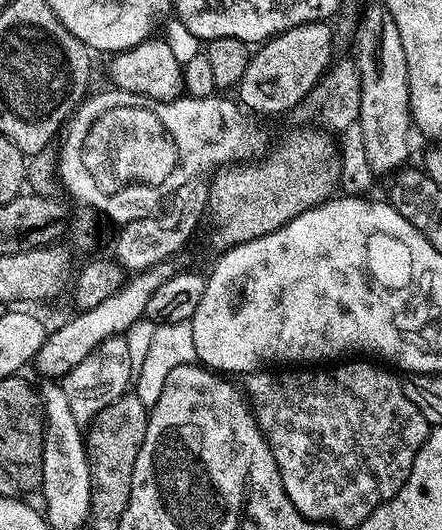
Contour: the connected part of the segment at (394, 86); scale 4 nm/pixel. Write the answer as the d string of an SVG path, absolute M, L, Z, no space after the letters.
M396 24L386 26L386 38L382 38L382 70L378 70L378 78L374 78L374 90L366 90L366 102L360 100L356 120L362 128L366 126L365 155L368 156L368 164L371 165L375 175L382 176L389 170L394 172L407 165L406 157L410 154L410 130L412 134L410 93L408 92L408 60L404 60L404 44L400 44L400 31L396 29Z

